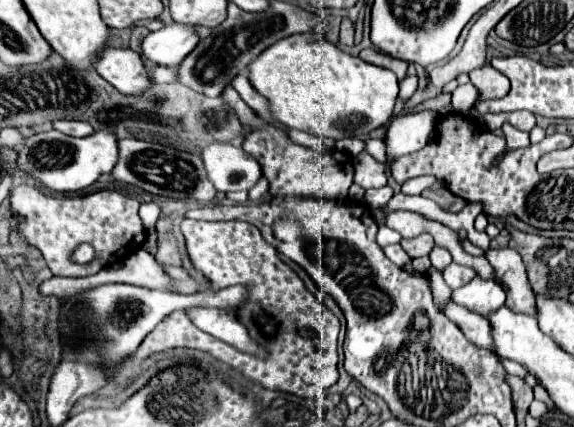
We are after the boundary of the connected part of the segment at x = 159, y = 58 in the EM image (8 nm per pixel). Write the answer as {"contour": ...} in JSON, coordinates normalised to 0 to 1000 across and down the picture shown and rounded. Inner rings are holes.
{"contour":[[[301,52],[280,70],[260,75],[249,94],[249,131],[270,150],[312,155],[347,98],[343,61]]]}

